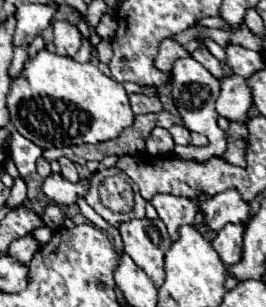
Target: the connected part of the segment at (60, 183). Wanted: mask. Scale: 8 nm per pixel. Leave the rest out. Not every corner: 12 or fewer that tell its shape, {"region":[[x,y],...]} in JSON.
{"region":[[60,173],[44,179],[42,191],[58,205],[76,203],[88,179],[70,183]]}

